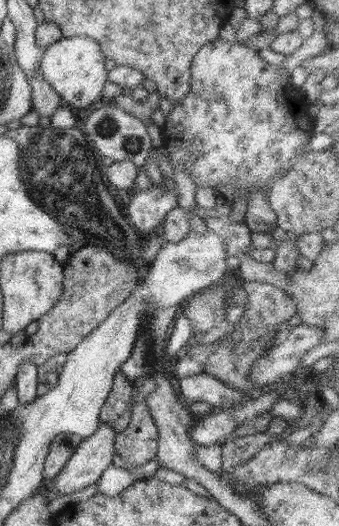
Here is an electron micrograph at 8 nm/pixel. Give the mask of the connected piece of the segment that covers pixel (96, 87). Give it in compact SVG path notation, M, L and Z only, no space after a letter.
M62 37L56 44L43 49L40 71L43 78L58 93L62 105L90 110L99 104L104 83L108 81L104 61L104 52L101 51L100 45L90 37Z

